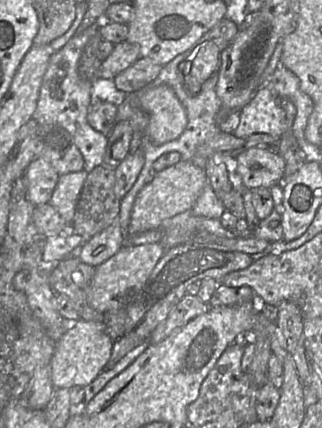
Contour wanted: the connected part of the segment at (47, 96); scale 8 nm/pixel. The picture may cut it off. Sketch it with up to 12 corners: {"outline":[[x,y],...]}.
{"outline":[[93,24],[50,57],[38,125],[65,129],[88,174],[103,164],[109,137],[87,120],[92,81],[79,60]]}

